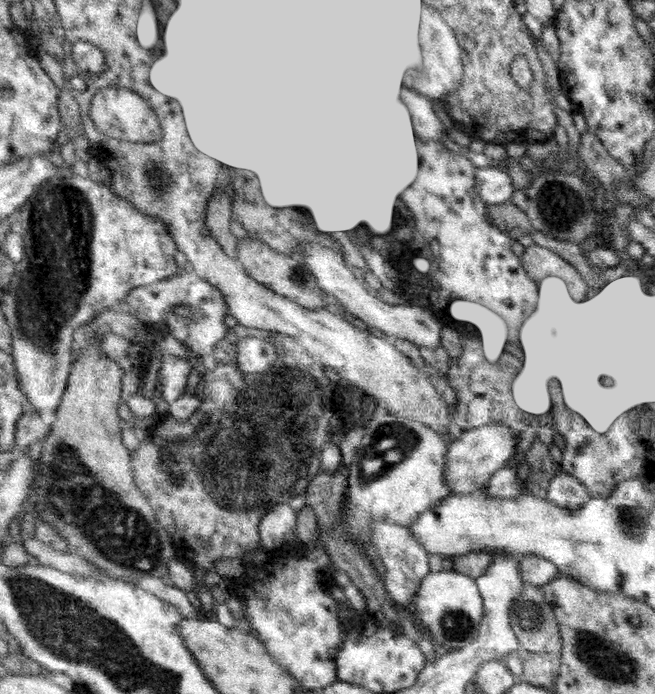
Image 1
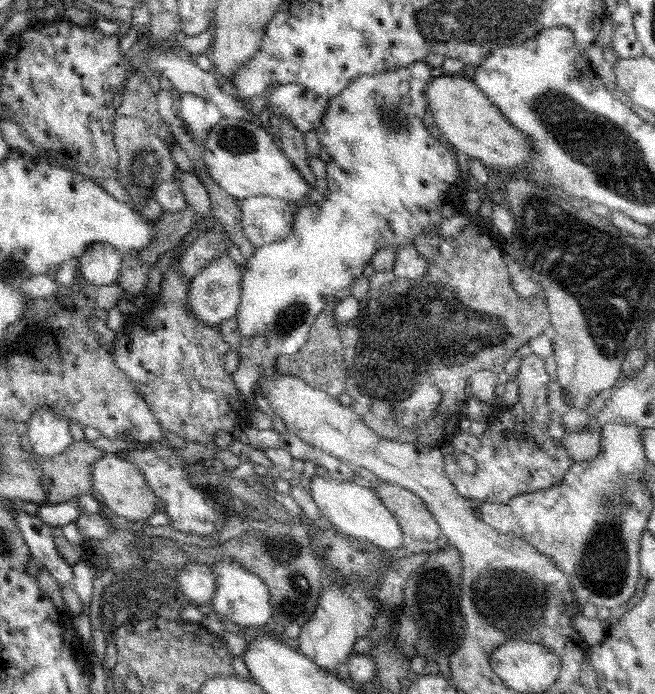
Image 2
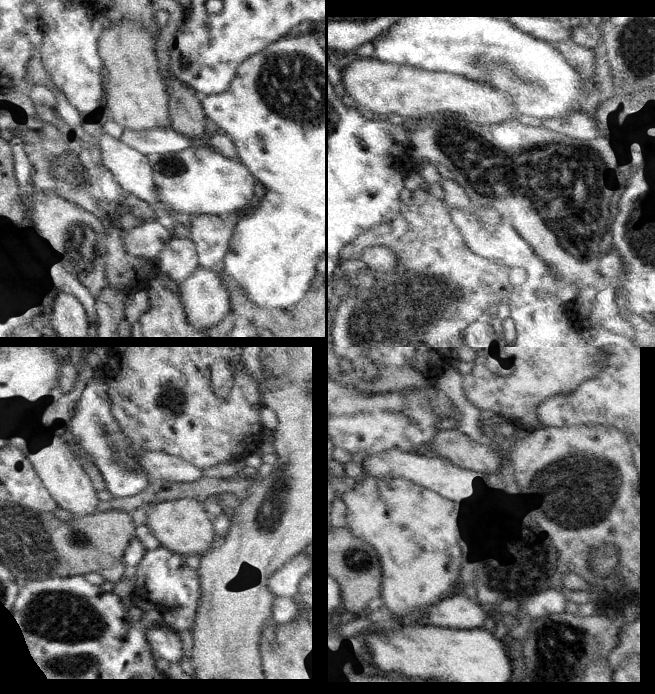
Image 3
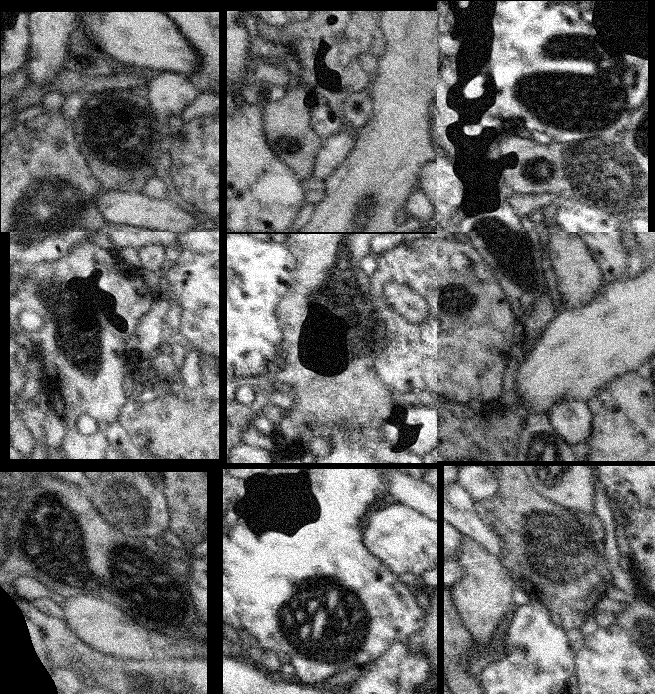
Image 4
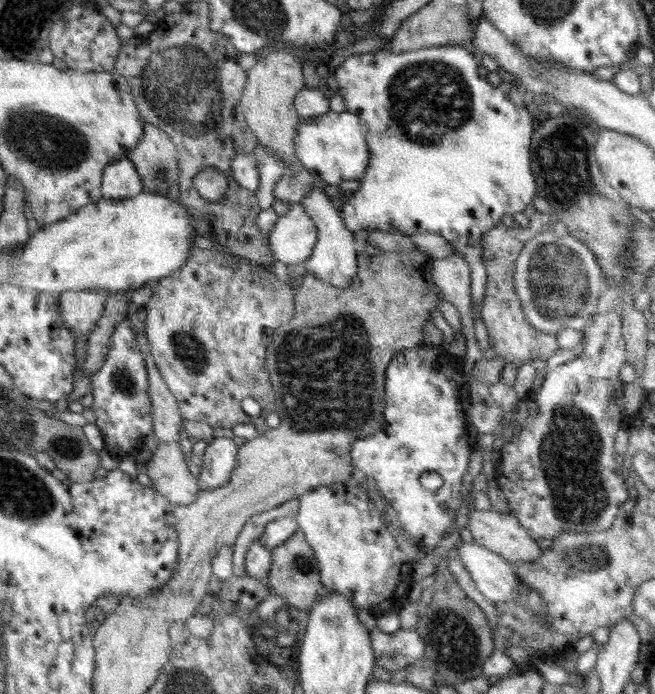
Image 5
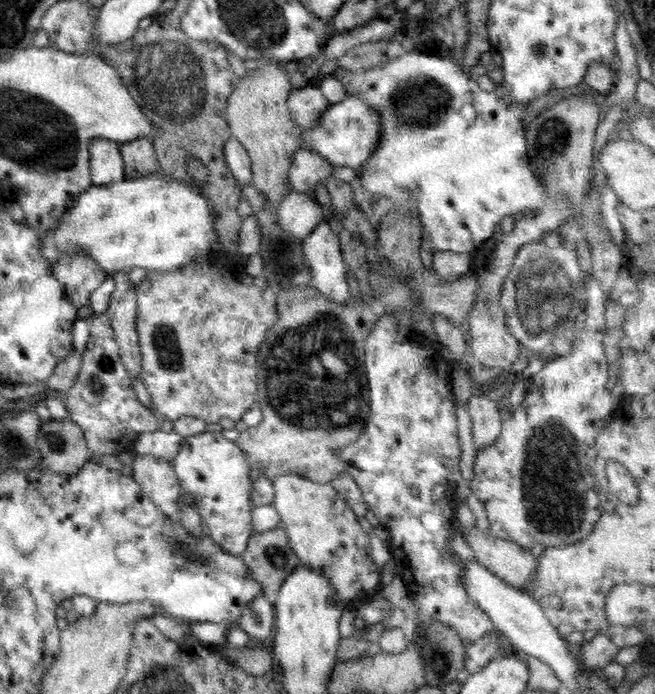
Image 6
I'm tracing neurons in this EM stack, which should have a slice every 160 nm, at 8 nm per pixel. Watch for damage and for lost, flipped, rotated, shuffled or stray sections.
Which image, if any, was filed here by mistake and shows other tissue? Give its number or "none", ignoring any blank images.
none

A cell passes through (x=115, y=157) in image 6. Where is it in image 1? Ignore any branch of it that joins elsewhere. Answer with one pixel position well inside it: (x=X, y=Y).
(x=565, y=491)

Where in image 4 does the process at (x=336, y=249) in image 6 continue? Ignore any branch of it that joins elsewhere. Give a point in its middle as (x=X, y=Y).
(x=452, y=503)

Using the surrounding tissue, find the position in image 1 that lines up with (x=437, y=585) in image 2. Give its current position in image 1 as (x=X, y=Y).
(x=224, y=191)

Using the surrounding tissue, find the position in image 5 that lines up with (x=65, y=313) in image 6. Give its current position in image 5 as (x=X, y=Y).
(x=84, y=325)

